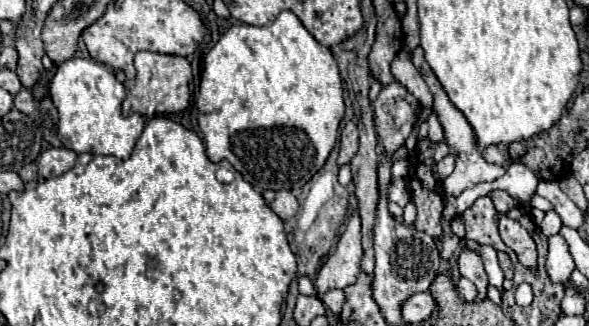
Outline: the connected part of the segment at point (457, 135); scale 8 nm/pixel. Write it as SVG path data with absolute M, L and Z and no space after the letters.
M418 47L418 49L414 51L414 55L412 55L412 63L414 63L414 67L420 69L420 73L422 73L426 85L430 87L430 91L432 91L432 95L434 95L434 111L436 111L436 115L438 115L438 119L440 119L441 126L444 127L446 143L448 143L449 149L452 149L452 153L456 155L456 169L454 169L454 173L442 181L444 193L446 193L446 195L458 195L460 191L470 189L470 187L474 187L476 183L482 183L482 181L496 181L498 177L502 177L502 175L506 173L506 167L488 163L488 161L482 157L482 151L478 149L478 141L476 141L474 129L470 127L468 119L450 103L446 91L444 91L442 85L438 83L436 75L430 71L430 65L426 63L426 59L424 59L420 47Z

